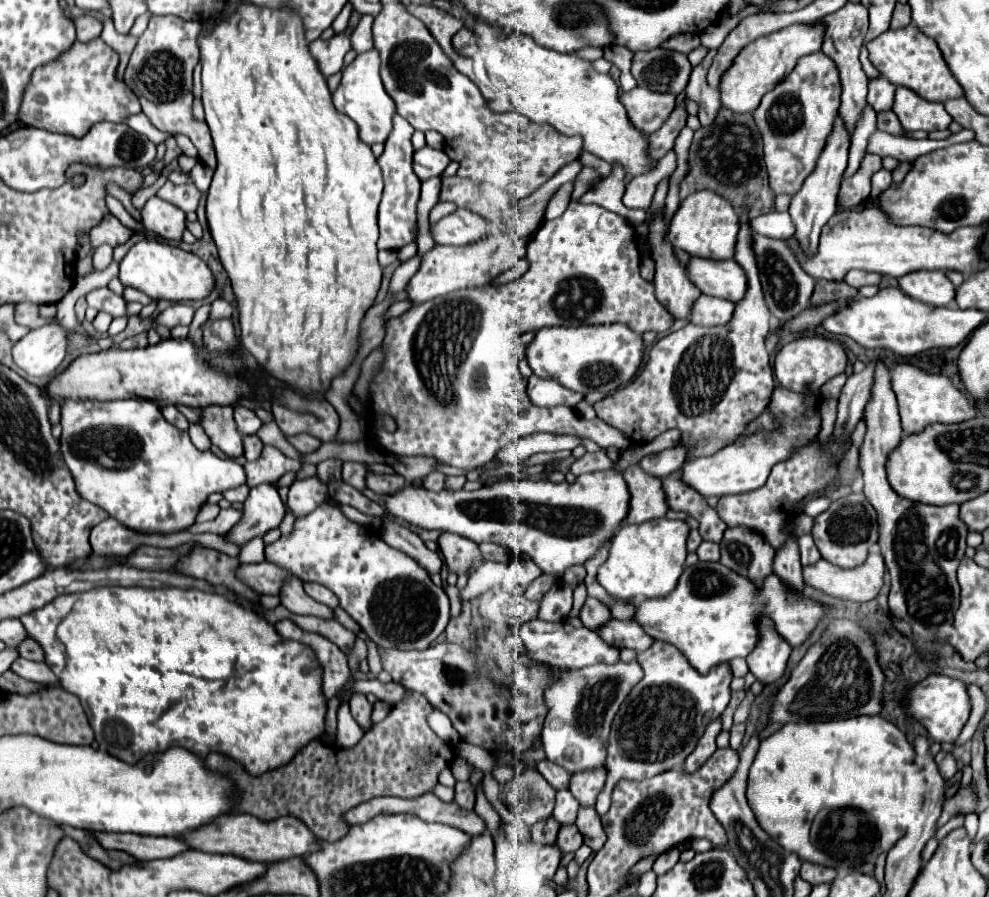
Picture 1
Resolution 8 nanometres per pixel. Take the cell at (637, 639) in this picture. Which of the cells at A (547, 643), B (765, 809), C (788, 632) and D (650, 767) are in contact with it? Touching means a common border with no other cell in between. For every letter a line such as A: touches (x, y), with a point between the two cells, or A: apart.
A: touches (605, 641)
B: apart
C: touches (643, 629)
D: touches (648, 648)

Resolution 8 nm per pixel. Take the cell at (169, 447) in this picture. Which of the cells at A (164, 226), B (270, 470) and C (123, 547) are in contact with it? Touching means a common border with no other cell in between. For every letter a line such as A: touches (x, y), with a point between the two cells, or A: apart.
A: apart
B: touches (245, 474)
C: touches (125, 525)

